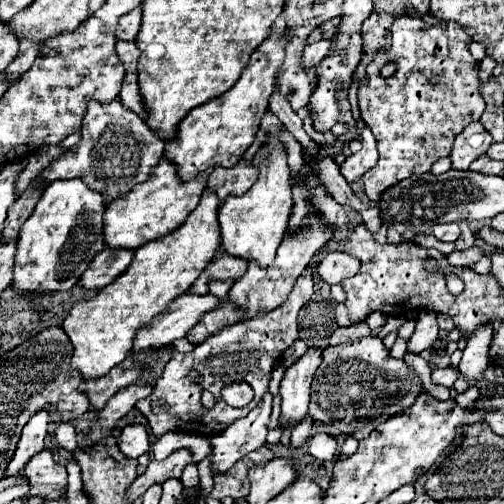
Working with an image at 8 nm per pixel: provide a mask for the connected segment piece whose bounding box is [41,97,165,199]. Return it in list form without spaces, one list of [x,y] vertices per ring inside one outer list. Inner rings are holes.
[[[119,97],[111,103],[91,99],[83,117],[81,141],[55,159],[41,175],[47,183],[55,179],[81,177],[89,187],[95,187],[95,191],[103,193],[107,199],[117,199],[149,177],[151,169],[163,155],[163,147],[165,143],[155,135],[155,131],[151,131],[139,115],[123,107]]]

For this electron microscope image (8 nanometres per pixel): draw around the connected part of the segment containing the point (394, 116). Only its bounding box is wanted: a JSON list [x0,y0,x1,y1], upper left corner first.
[359,17,485,201]

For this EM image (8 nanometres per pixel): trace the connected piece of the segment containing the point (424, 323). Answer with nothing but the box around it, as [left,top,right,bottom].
[407,311,439,355]

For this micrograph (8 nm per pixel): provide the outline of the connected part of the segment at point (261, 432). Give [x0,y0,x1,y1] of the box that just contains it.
[211,393,273,473]

